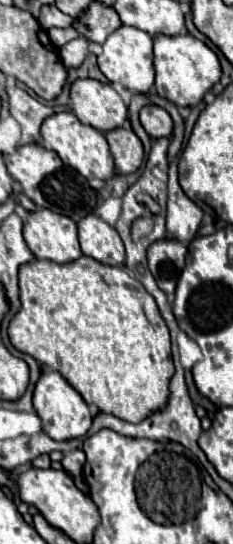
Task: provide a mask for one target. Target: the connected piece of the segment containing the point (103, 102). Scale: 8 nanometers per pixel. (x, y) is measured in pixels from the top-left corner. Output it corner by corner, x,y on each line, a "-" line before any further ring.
77,80
71,86
71,110
87,126
111,132
127,122
127,106
123,98
99,80

